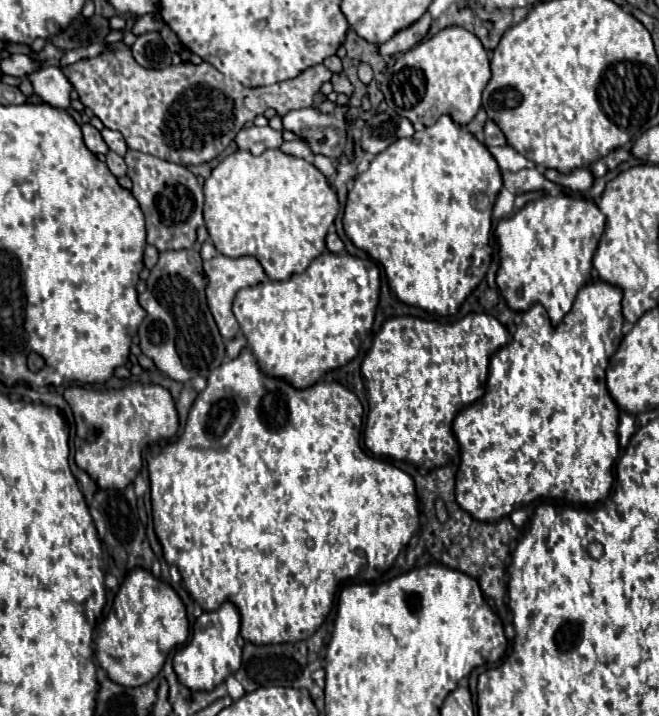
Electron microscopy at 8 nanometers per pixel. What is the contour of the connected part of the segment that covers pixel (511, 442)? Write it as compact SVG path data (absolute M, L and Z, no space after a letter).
M587 283L577 293L573 309L555 329L551 327L543 305L537 303L523 313L511 343L491 357L487 393L453 419L453 433L461 453L455 501L473 519L495 523L511 511L545 497L585 505L609 497L613 463L619 453L619 409L607 395L605 369L609 357L605 345L619 345L623 339L621 299L621 289L609 283Z

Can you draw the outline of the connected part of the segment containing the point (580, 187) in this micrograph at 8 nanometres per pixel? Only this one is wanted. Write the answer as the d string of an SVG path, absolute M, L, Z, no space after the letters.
M579 167L579 169L571 171L569 175L563 175L563 173L555 171L555 169L547 169L545 177L551 179L553 183L557 183L557 185L569 187L571 191L587 191L587 189L591 189L591 185L595 181L593 173L587 167Z

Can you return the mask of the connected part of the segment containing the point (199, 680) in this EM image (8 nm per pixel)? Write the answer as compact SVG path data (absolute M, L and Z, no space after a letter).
M223 603L217 611L203 613L195 625L193 635L187 647L181 647L173 657L173 669L179 683L191 691L213 691L219 683L225 681L231 673L241 667L241 647L237 645L239 637L239 611L233 603Z

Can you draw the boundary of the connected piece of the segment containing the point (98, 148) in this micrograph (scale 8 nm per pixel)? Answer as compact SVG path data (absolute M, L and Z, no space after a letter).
M83 125L81 127L83 129L83 137L85 137L85 145L93 151L93 153L107 153L109 149L107 149L107 145L105 145L105 141L103 141L103 137L101 137L101 133L93 127L93 125Z

